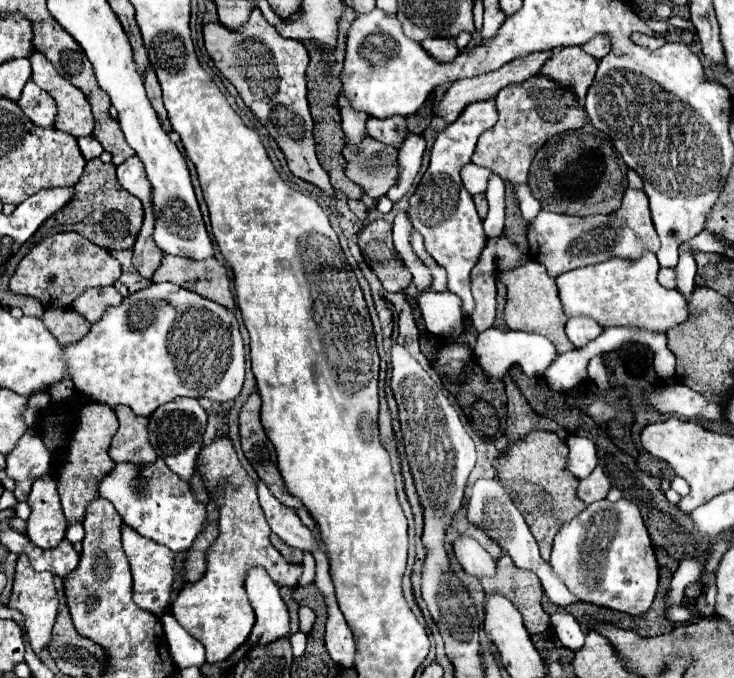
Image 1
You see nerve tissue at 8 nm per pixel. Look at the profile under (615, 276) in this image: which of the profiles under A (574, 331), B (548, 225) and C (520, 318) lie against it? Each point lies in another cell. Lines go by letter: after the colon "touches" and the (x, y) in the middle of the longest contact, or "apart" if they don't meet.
A: touches (590, 317)
B: touches (607, 259)
C: touches (559, 298)

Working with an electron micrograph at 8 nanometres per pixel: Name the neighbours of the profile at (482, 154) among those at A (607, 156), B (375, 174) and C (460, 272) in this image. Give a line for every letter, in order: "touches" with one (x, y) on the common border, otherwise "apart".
A: touches (546, 141)
B: apart
C: touches (486, 130)

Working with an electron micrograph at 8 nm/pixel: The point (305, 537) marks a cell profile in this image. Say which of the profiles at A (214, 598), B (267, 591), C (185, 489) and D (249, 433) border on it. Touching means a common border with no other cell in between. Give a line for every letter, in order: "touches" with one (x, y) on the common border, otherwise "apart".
A: touches (262, 509)
B: apart
C: apart
D: touches (274, 495)

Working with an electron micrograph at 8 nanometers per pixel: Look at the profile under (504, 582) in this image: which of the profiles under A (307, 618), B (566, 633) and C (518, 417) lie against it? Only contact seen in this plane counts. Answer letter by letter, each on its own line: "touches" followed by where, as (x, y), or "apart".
A: apart
B: touches (549, 622)
C: apart

